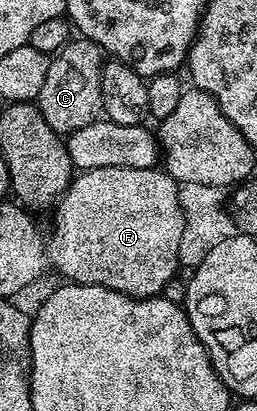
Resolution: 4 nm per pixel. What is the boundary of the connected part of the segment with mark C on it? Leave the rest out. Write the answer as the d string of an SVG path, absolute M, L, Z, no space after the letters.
M82 37L69 41L62 50L50 57L47 80L43 80L43 88L35 104L43 112L43 120L47 120L57 134L71 135L102 117L101 68L106 61L101 47Z

